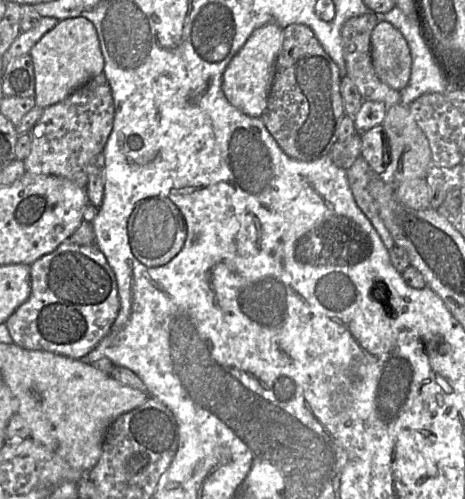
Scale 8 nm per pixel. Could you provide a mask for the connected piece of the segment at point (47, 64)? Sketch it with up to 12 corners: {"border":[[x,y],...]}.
{"border":[[59,20],[31,48],[36,106],[104,69],[96,29]]}

